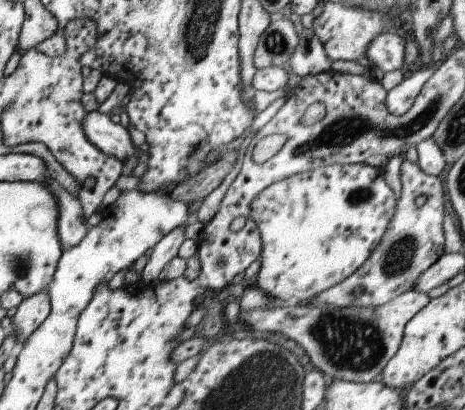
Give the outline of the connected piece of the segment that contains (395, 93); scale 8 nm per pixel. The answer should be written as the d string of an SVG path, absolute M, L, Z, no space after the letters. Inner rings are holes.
M424 67L422 71L414 71L410 77L406 77L399 85L385 93L384 107L390 115L402 116L410 110L418 91L434 73L433 67Z

